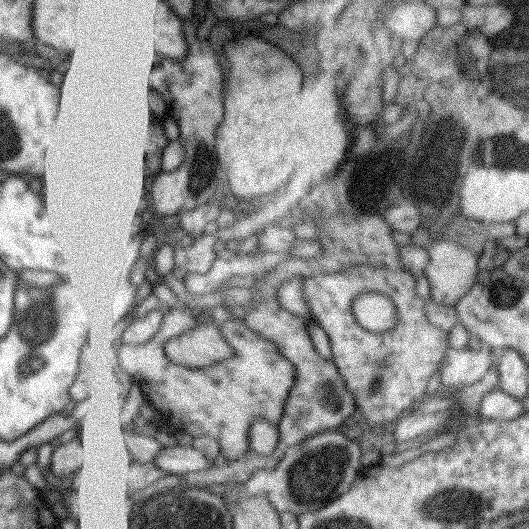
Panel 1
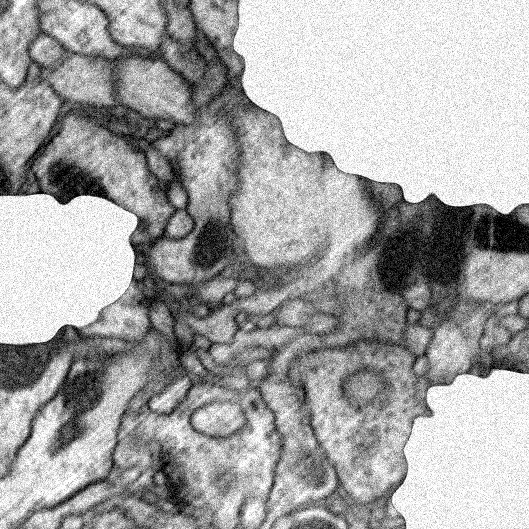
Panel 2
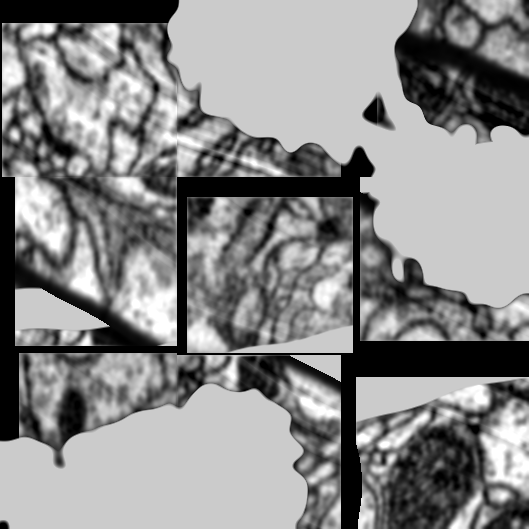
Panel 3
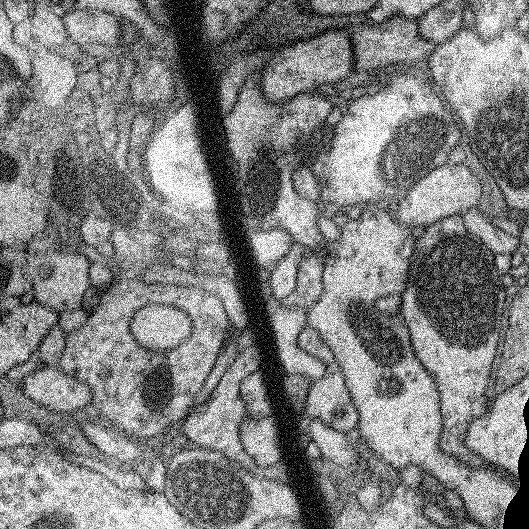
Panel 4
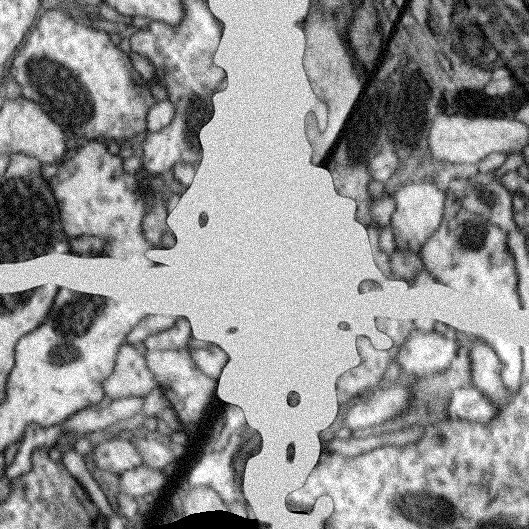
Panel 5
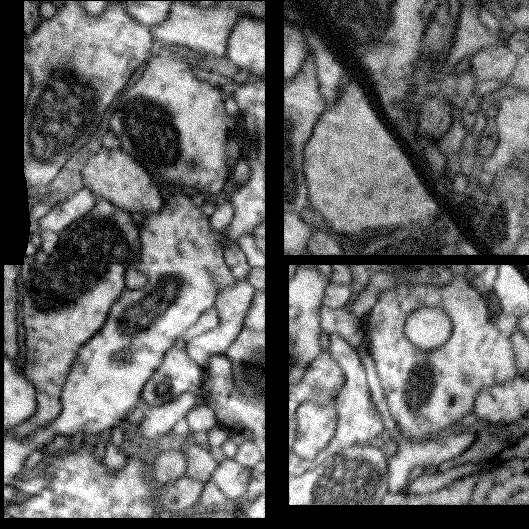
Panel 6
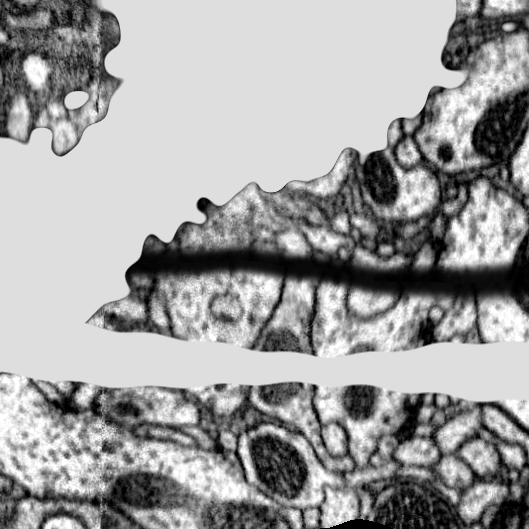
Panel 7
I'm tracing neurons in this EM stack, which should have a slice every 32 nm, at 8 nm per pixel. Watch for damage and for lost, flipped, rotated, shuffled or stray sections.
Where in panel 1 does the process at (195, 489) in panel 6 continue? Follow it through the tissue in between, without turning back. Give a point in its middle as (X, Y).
(134, 478)

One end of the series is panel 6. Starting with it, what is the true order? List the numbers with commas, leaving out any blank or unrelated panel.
6, 4, 3, 5, 1, 2, 7

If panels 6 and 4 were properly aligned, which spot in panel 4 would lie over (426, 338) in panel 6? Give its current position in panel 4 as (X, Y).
(160, 338)

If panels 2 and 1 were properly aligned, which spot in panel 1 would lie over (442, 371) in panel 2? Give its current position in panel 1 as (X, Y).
(442, 292)

